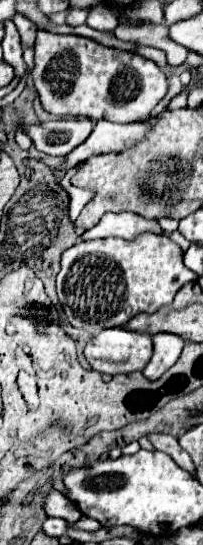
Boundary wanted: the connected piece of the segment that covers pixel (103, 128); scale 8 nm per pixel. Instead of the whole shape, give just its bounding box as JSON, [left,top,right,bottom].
[59,113,163,171]

